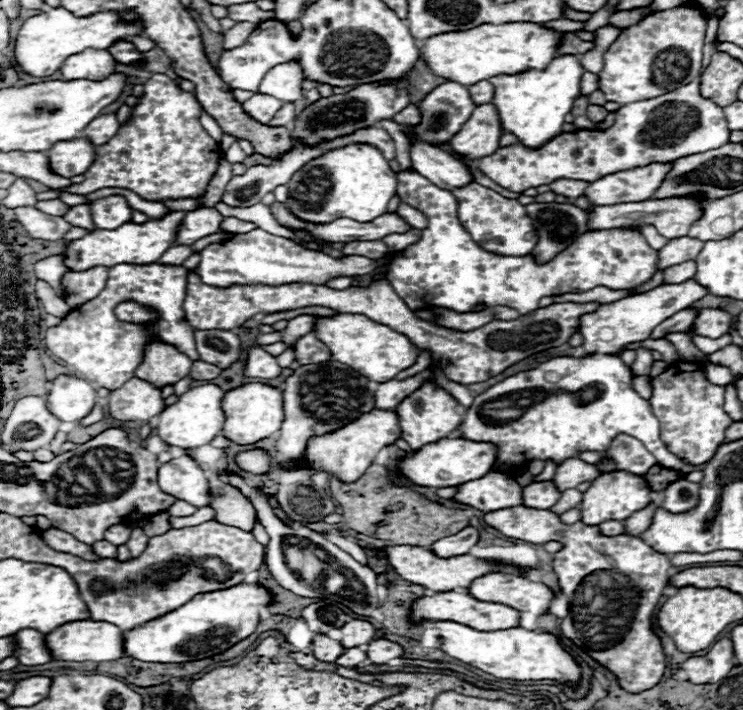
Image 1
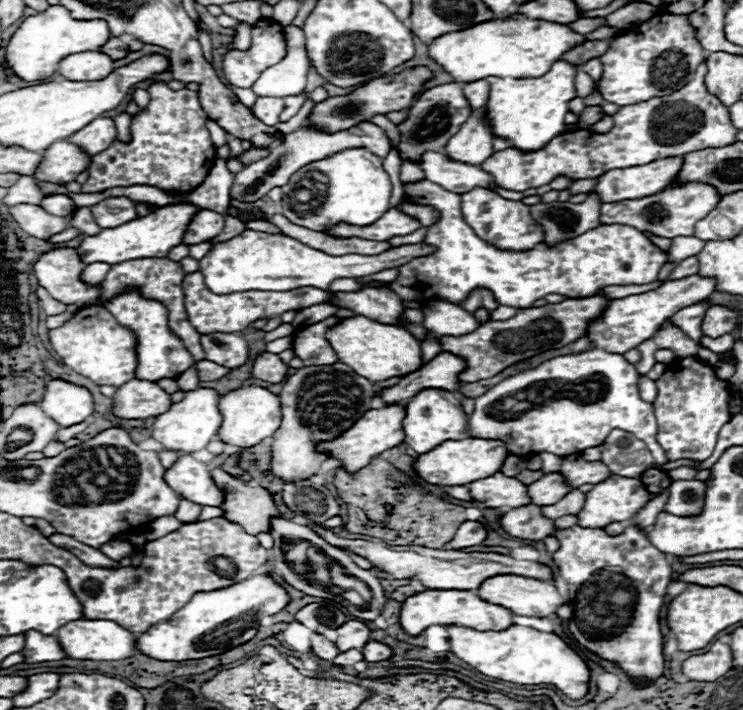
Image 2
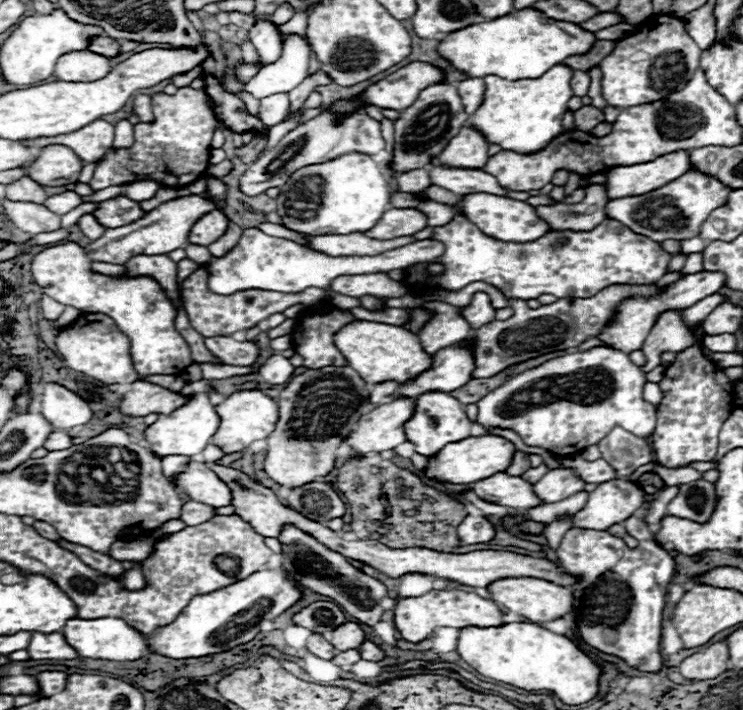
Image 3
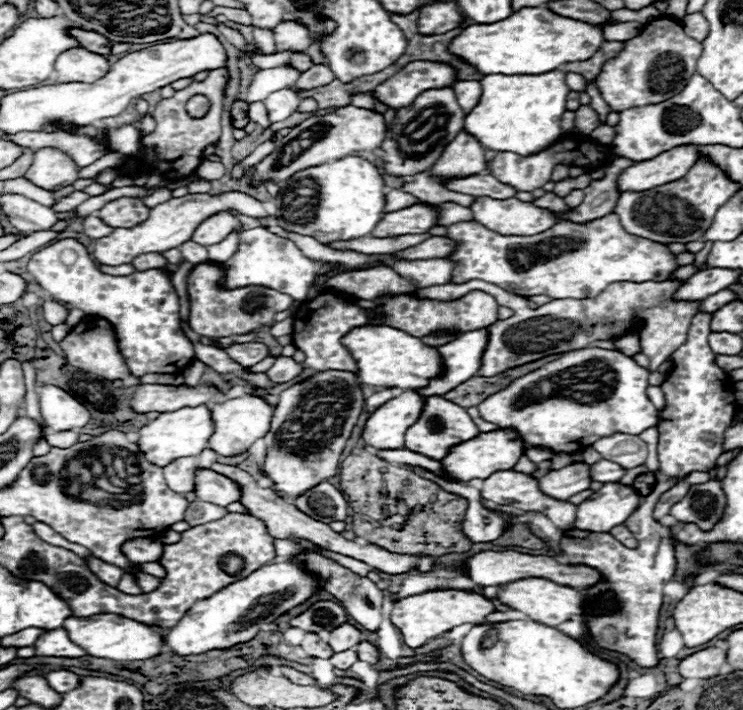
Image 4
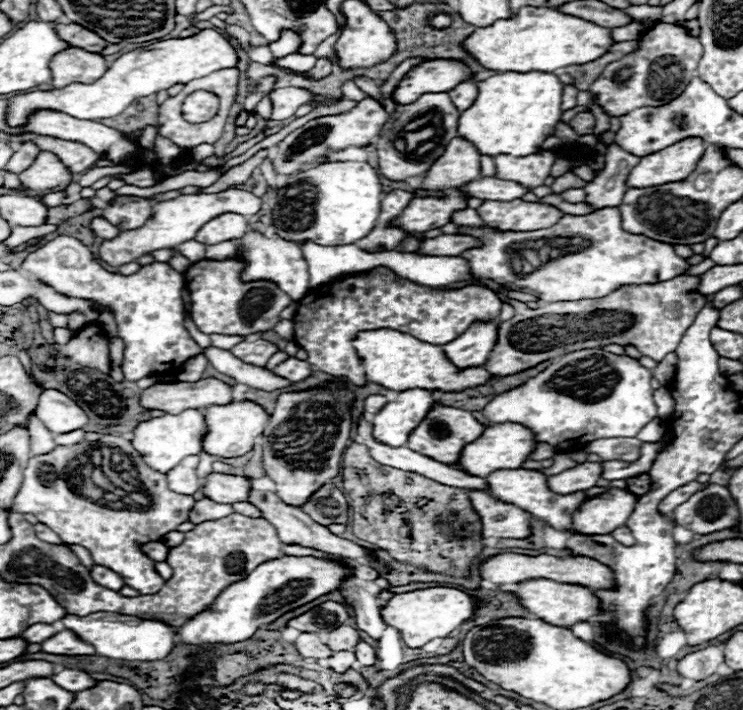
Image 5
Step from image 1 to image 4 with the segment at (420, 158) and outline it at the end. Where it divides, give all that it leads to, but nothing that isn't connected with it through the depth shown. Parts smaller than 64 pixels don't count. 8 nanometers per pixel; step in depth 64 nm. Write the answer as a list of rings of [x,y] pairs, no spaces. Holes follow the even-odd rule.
[[[476,174],[476,178],[454,178],[452,182],[444,182],[444,186],[448,190],[460,192],[460,194],[470,194],[470,196],[490,196],[496,200],[506,200],[506,198],[514,198],[516,196],[516,188],[502,184],[500,180],[496,180],[492,174]]]

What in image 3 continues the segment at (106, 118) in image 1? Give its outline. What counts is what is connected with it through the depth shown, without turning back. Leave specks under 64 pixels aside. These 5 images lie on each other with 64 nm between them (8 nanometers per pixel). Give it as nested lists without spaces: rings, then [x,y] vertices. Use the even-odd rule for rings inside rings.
[[[96,120],[92,122],[92,126],[84,126],[72,134],[24,140],[22,144],[32,150],[40,150],[48,144],[62,144],[68,146],[84,164],[90,164],[98,162],[110,150],[112,140],[114,140],[114,126],[104,120]]]

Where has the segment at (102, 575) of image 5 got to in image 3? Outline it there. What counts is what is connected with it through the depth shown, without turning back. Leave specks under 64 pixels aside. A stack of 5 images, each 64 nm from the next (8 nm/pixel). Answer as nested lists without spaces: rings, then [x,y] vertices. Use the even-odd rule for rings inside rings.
[[[60,540],[58,544],[60,544],[60,546],[64,546],[66,550],[76,552],[76,554],[80,556],[80,560],[82,560],[86,566],[90,566],[90,568],[92,568],[92,570],[96,570],[96,572],[102,572],[102,574],[104,574],[104,576],[108,576],[108,578],[120,578],[120,576],[124,574],[122,564],[120,564],[118,560],[110,558],[110,556],[96,554],[94,550],[88,550],[88,548],[84,548],[84,546],[76,546],[76,544],[66,542],[66,540]]]

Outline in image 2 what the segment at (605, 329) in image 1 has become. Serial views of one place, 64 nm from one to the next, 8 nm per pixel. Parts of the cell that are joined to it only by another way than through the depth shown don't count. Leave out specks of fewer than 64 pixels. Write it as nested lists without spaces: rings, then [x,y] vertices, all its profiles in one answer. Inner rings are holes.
[[[694,274],[688,278],[680,278],[680,280],[668,280],[660,288],[644,292],[644,294],[634,294],[634,296],[612,300],[608,304],[608,308],[604,310],[604,316],[588,328],[586,336],[594,342],[596,348],[624,354],[624,352],[636,348],[638,344],[642,344],[644,340],[648,340],[650,336],[654,336],[658,326],[666,318],[670,318],[672,314],[676,314],[678,310],[682,310],[686,306],[692,306],[692,304],[708,298],[714,290],[716,290],[716,278],[704,278],[700,274]]]

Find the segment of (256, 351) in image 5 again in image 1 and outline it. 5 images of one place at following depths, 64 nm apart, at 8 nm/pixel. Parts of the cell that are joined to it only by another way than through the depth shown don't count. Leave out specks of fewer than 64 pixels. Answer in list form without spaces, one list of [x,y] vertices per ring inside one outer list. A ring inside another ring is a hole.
[[[196,330],[196,348],[200,360],[216,364],[218,368],[228,368],[242,356],[242,342],[234,332],[228,330]]]

